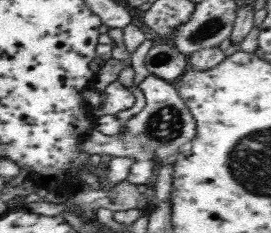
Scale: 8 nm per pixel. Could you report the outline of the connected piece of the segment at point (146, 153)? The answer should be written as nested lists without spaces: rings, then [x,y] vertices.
[[[150,73],[150,75],[139,84],[139,88],[144,93],[146,105],[139,114],[131,117],[125,122],[128,128],[123,131],[123,134],[108,136],[92,130],[88,135],[85,135],[82,139],[78,140],[78,152],[84,154],[84,156],[93,156],[93,154],[105,156],[105,154],[108,154],[113,155],[114,157],[135,157],[135,164],[131,166],[127,181],[136,185],[146,184],[149,178],[151,178],[154,165],[152,160],[157,155],[161,157],[163,164],[172,161],[181,148],[186,148],[189,145],[189,142],[191,142],[194,137],[195,128],[197,128],[193,115],[190,113],[190,110],[185,104],[185,101],[181,98],[181,95],[179,95],[179,91],[177,91],[177,87],[175,87],[174,83],[167,82],[166,80],[163,80],[163,78],[159,78],[159,76]]]

